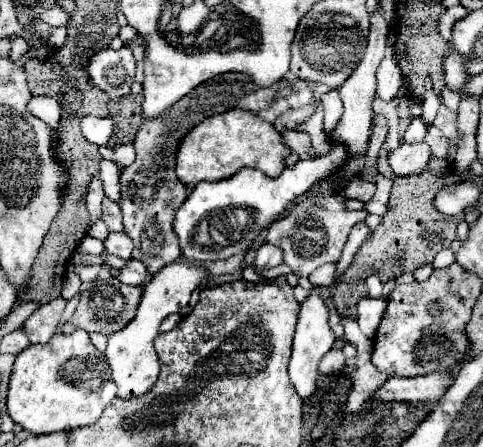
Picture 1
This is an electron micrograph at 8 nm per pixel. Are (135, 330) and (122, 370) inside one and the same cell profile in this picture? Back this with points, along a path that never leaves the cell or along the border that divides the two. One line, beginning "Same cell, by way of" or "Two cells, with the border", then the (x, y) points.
Same cell, by way of (133, 350)

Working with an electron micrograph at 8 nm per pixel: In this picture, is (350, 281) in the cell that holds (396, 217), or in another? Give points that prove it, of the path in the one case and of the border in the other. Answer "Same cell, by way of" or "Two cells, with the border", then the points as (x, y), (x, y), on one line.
Same cell, by way of (364, 266)

